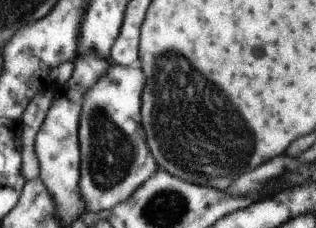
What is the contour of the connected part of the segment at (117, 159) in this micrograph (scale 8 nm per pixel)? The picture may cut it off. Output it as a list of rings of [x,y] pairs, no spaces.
[[[110,61],[96,83],[85,91],[83,112],[79,118],[80,187],[83,210],[101,212],[127,201],[135,190],[155,172],[155,160],[147,150],[139,120],[142,88],[146,84],[142,70]]]

